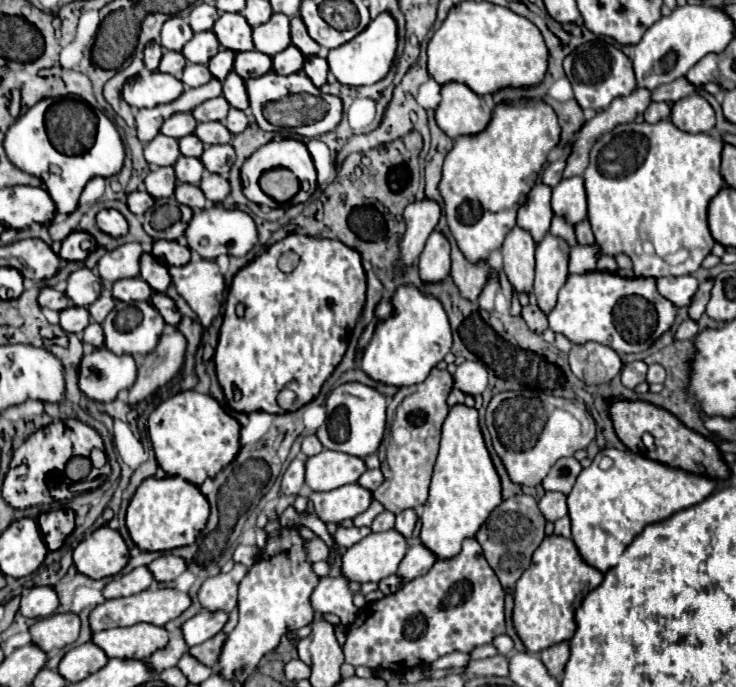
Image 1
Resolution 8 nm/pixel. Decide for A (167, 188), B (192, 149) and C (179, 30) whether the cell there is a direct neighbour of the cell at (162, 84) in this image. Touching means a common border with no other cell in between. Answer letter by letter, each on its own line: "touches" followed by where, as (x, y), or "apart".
A: apart
B: apart
C: apart

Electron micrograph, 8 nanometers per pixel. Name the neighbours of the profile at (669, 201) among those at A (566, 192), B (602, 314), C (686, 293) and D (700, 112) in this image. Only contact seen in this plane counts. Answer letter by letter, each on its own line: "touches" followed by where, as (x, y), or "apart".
A: touches (585, 195)
B: touches (646, 277)
C: touches (673, 275)
D: touches (683, 130)

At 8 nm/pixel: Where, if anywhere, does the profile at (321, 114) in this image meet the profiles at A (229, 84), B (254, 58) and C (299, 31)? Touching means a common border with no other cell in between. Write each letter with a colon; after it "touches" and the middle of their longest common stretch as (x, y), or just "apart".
A: touches (247, 93)
B: touches (259, 76)
C: apart

